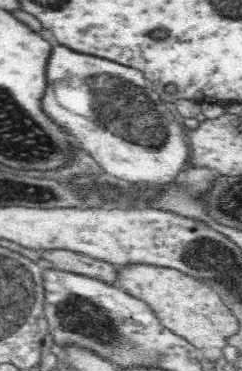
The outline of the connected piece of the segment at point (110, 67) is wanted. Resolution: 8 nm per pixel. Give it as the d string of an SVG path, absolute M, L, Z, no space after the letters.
M56 47L50 55L46 75L48 87L42 99L42 105L46 105L44 113L54 118L68 134L78 137L76 141L80 143L80 149L90 153L110 179L151 185L167 185L179 180L188 166L191 152L188 150L183 128L170 111L164 109L156 93L150 93L150 89L146 87L146 79L138 69L122 67L120 63L104 61L100 57L74 53L66 47Z

